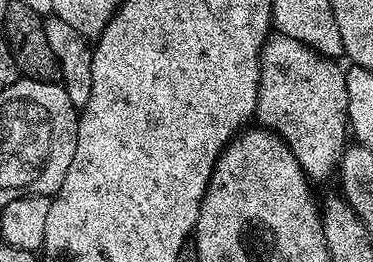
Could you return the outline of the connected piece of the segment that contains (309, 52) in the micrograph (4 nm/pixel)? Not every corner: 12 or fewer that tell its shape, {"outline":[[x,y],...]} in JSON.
{"outline":[[273,34],[255,120],[310,181],[347,147],[336,59]]}

